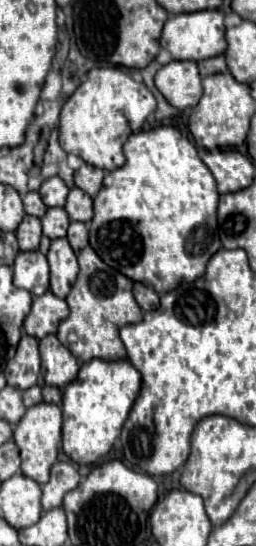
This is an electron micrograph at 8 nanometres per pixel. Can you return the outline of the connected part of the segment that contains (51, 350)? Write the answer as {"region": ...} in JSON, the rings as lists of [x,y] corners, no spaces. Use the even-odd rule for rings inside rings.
{"region":[[[55,334],[41,338],[39,350],[41,350],[41,374],[49,386],[65,388],[71,380],[75,380],[79,372],[79,362],[63,344],[59,344]]]}

